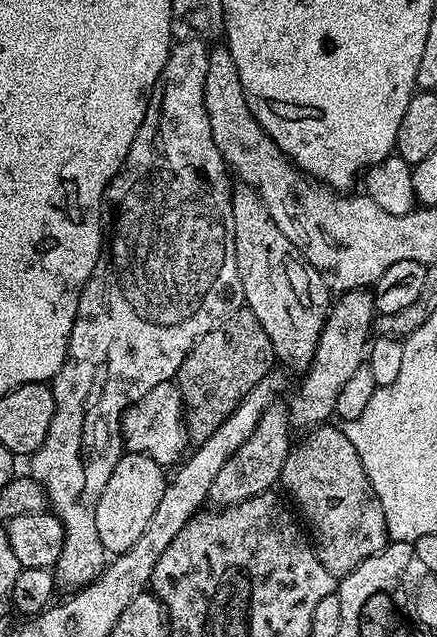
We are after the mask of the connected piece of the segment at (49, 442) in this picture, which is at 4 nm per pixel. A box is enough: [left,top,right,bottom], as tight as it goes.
[29,38,245,588]

